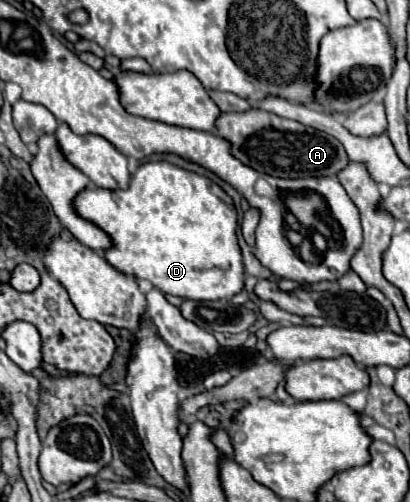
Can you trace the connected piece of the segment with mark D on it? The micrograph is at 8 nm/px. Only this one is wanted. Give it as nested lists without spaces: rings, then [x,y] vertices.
[[[147,161],[139,165],[127,189],[111,191],[89,185],[73,199],[73,207],[79,217],[91,221],[109,235],[111,247],[103,249],[103,255],[125,275],[147,279],[163,293],[195,301],[231,299],[243,289],[243,263],[235,235],[237,211],[231,197],[203,175],[185,171],[167,161]]]

